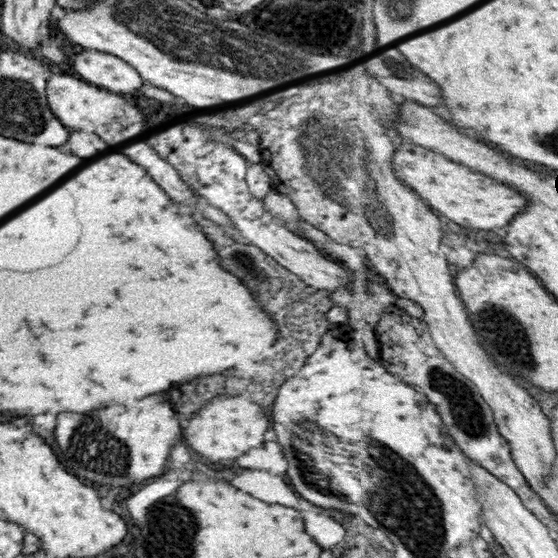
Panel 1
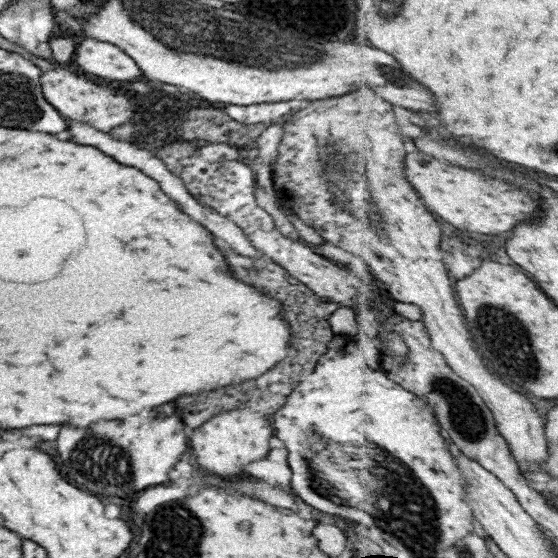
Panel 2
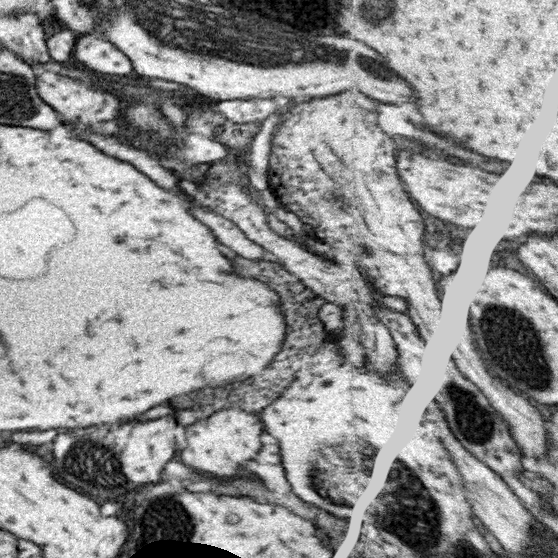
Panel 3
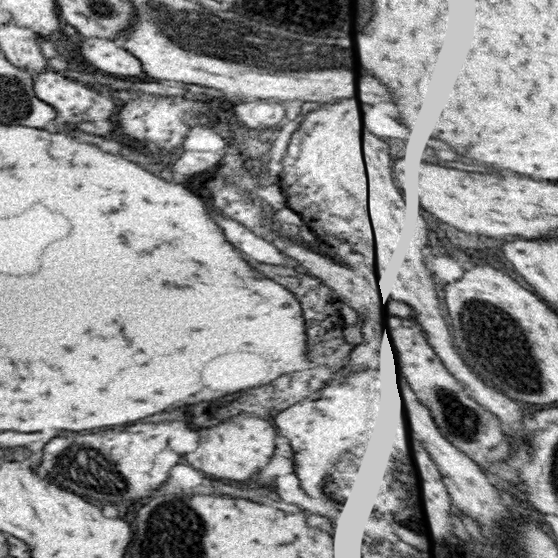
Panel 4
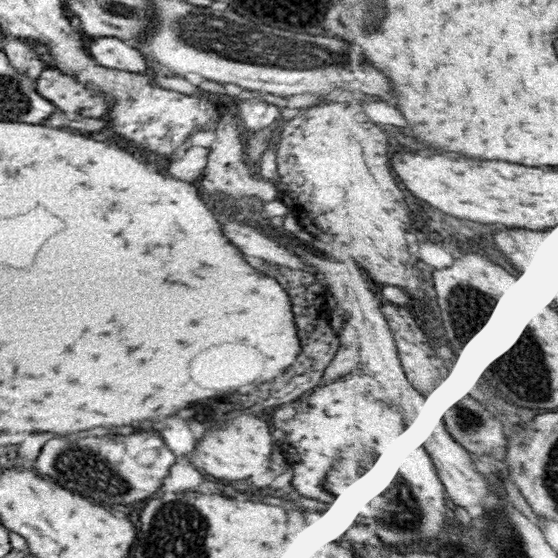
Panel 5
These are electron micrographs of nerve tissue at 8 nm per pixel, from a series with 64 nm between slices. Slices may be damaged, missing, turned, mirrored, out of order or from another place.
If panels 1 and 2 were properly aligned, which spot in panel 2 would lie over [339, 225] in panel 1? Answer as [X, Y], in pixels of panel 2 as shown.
[343, 233]

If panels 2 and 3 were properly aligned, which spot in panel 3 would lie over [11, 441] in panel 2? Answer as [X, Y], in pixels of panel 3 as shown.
[9, 440]

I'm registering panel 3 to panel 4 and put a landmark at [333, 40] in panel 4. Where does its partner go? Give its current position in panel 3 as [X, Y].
[317, 38]

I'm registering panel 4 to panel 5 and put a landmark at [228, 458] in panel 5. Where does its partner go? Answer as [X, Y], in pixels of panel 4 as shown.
[232, 460]

